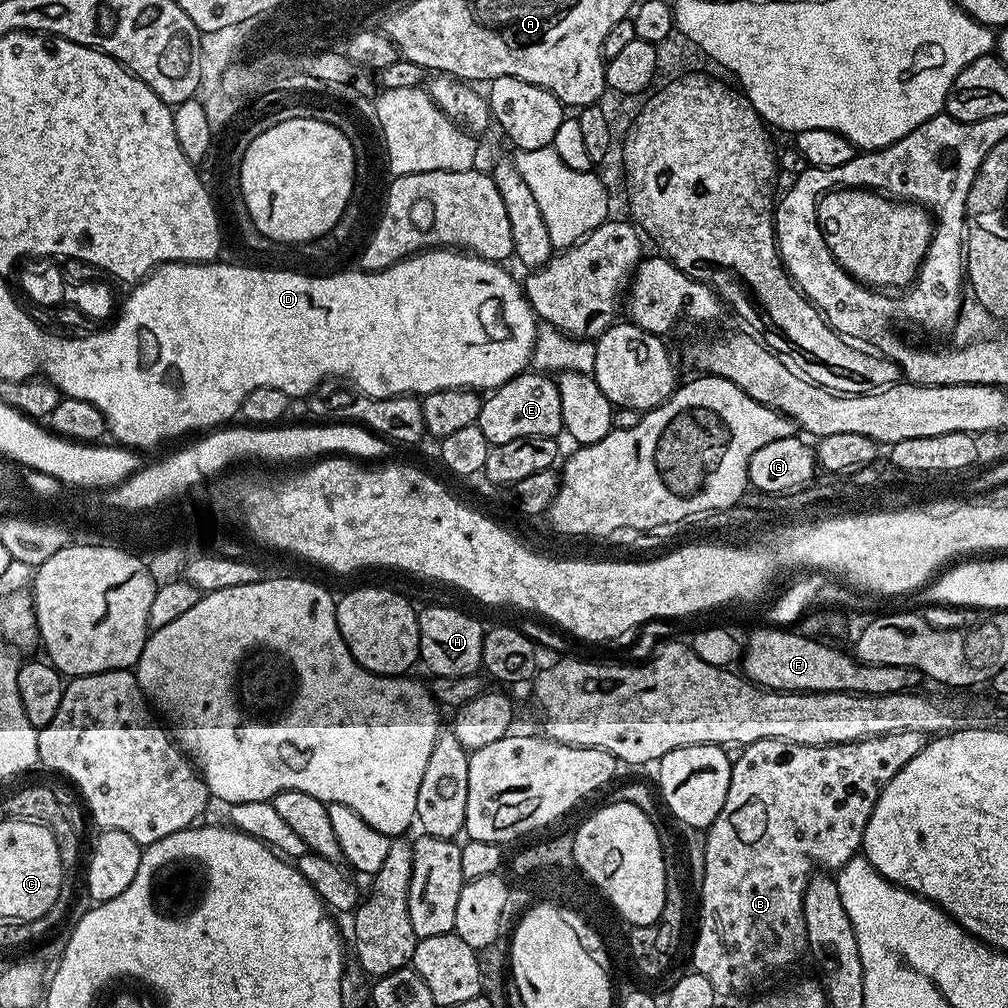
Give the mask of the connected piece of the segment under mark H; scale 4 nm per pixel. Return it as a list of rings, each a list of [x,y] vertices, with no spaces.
[[[432,604],[418,612],[420,635],[419,663],[429,668],[432,676],[475,676],[482,668],[482,642],[485,625],[480,625],[468,612],[460,608],[447,608],[444,604]]]

